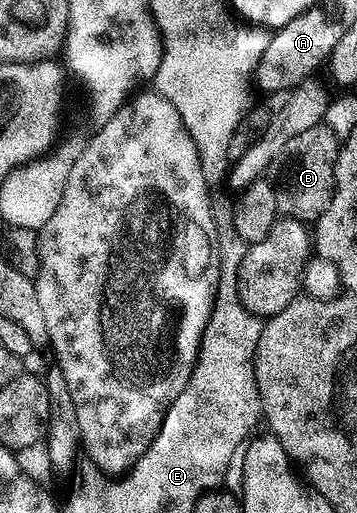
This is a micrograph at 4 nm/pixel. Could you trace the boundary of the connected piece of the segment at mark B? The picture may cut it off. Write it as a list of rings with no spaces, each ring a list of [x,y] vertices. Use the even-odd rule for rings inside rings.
[[[328,123],[310,127],[310,131],[302,131],[302,135],[292,140],[283,162],[284,174],[278,180],[280,203],[291,220],[315,223],[330,207],[330,199],[336,190],[336,160],[341,144],[335,128]]]

